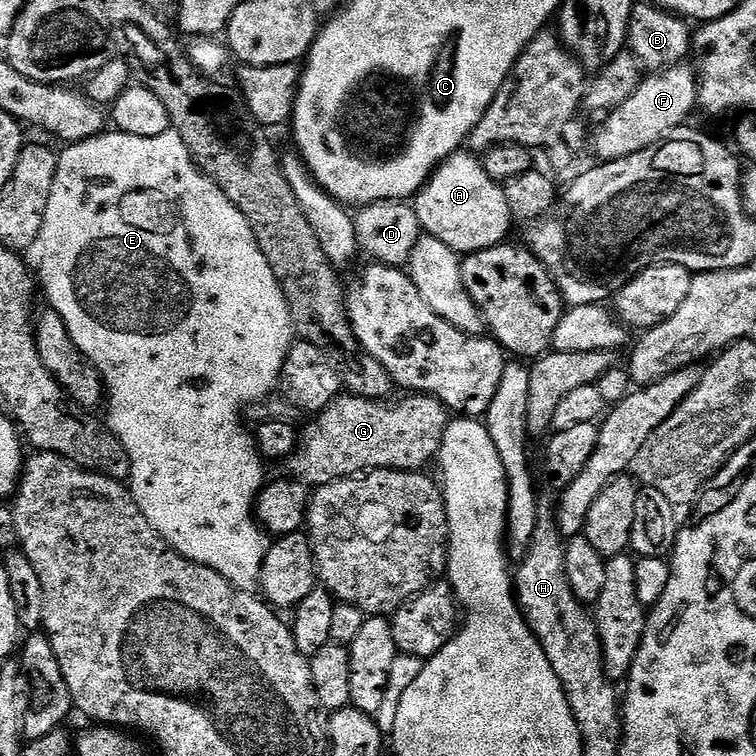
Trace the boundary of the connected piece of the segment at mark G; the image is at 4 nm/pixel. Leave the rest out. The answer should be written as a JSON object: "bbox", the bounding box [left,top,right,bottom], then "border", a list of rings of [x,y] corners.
{"bbox":[286,394,450,486],"border":[[[341,394],[328,407],[315,413],[300,432],[296,452],[288,457],[286,467],[303,484],[319,486],[335,480],[355,478],[378,468],[419,472],[440,455],[442,438],[450,413],[441,400],[427,394],[409,395],[409,400],[392,404]]]}

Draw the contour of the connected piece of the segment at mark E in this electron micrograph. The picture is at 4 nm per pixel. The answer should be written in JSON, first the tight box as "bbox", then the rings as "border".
{"bbox":[26,130,294,592],"border":[[[105,130],[99,136],[67,145],[63,150],[65,152],[61,151],[56,161],[54,186],[50,190],[50,202],[46,202],[42,230],[28,247],[26,263],[42,292],[48,295],[47,303],[60,315],[62,322],[66,322],[74,346],[82,350],[104,380],[108,408],[106,423],[130,454],[130,491],[150,526],[154,526],[173,552],[222,574],[241,592],[252,592],[257,587],[260,567],[270,543],[269,533],[254,515],[256,497],[266,483],[266,464],[256,449],[255,435],[244,429],[242,417],[253,404],[268,399],[277,391],[284,363],[294,343],[292,315],[282,286],[274,270],[270,270],[270,262],[266,262],[266,254],[262,254],[254,230],[250,230],[250,222],[242,218],[238,206],[222,194],[219,186],[196,167],[190,150],[186,150],[186,142],[182,142],[176,132],[169,130],[166,134],[158,134],[158,138],[134,138],[134,134]]]}

